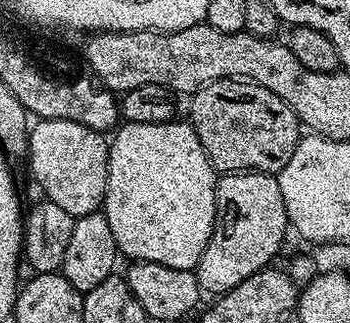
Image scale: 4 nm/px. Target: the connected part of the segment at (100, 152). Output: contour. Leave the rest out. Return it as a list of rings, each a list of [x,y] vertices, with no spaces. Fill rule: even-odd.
[[[67,119],[38,120],[29,130],[27,162],[37,185],[51,203],[59,203],[67,215],[74,219],[98,212],[104,206],[107,191],[107,167],[109,166],[109,141],[83,123],[71,123]]]

